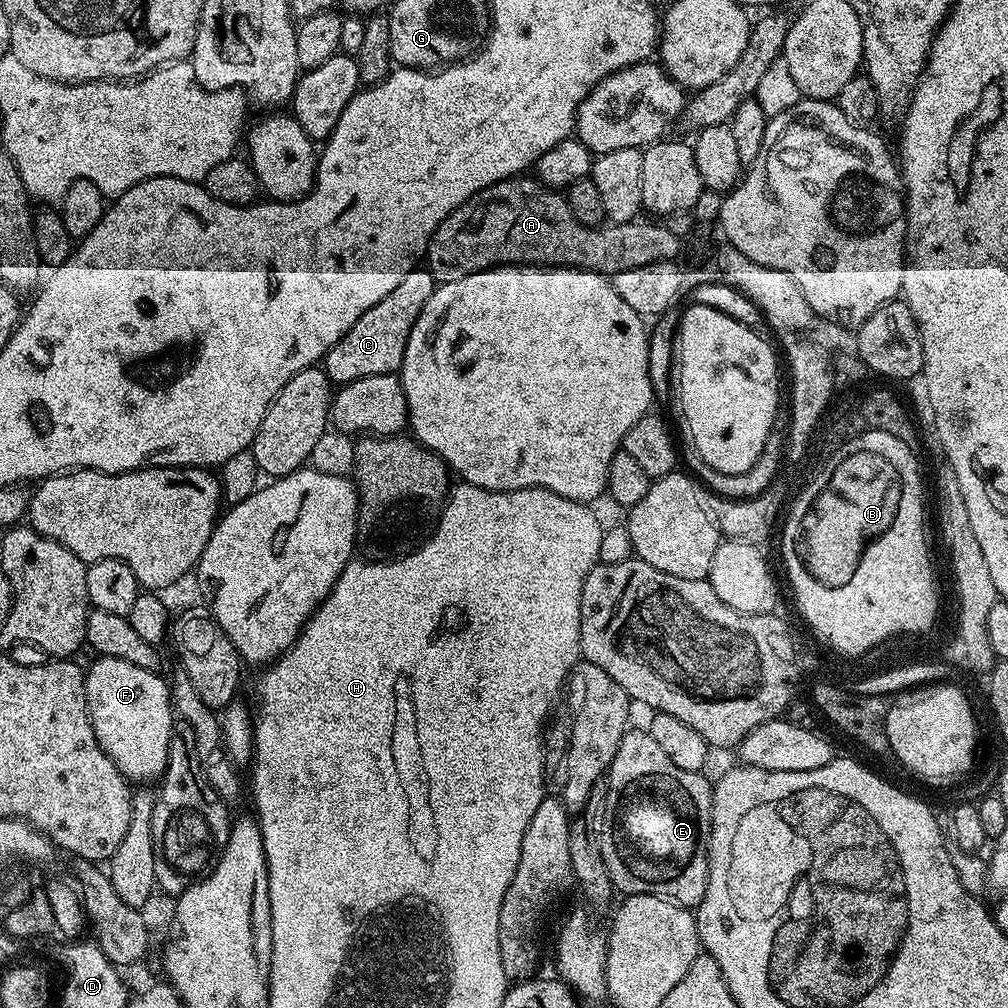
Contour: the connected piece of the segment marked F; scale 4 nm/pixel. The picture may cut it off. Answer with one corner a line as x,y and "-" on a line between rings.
96,656
93,661
92,665
87,665
84,673
84,689
88,703
88,717
102,750
129,782
159,781
164,775
164,767
168,764
168,747
174,723
169,681
165,677
163,680
159,676
161,674
159,671
134,666
134,662
122,662
122,658

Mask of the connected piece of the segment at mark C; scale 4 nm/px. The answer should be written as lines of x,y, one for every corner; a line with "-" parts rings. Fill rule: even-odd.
416,266
410,274
406,274
406,278
402,278
402,282
398,282
398,286
394,286
394,290
390,290
390,294
386,294
386,298
382,298
382,302
370,306
370,310
366,310
366,314
362,314
362,318
358,318
358,322
354,322
354,326
350,326
344,337
324,355
322,367
333,385
343,386
358,378
370,378
374,374
399,373
410,330
414,330
414,322
418,322
422,306
430,302
430,294
434,294
437,286
436,279
428,273
427,267

